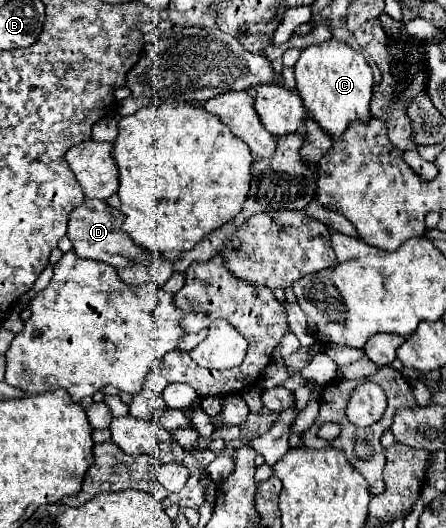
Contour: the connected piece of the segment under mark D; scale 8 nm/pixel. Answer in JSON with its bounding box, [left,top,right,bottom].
[67,199,159,269]

